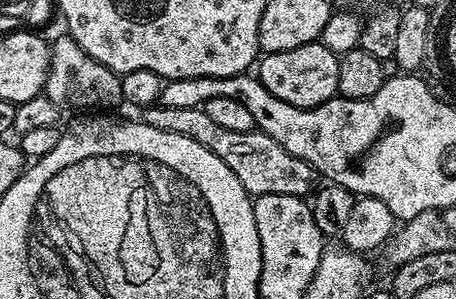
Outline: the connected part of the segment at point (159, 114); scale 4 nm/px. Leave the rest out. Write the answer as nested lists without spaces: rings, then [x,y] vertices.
[[[157,102],[151,108],[143,109],[142,122],[146,126],[154,126],[154,130],[166,130],[170,134],[182,134],[186,138],[194,138],[194,142],[202,142],[210,154],[218,154],[218,158],[222,158],[222,162],[234,170],[238,182],[242,182],[248,195],[253,198],[265,194],[290,194],[304,198],[317,187],[318,173],[302,162],[302,158],[294,158],[294,154],[282,150],[282,146],[278,146],[270,134],[259,130],[246,134],[226,130],[216,125],[203,108],[162,106]]]

